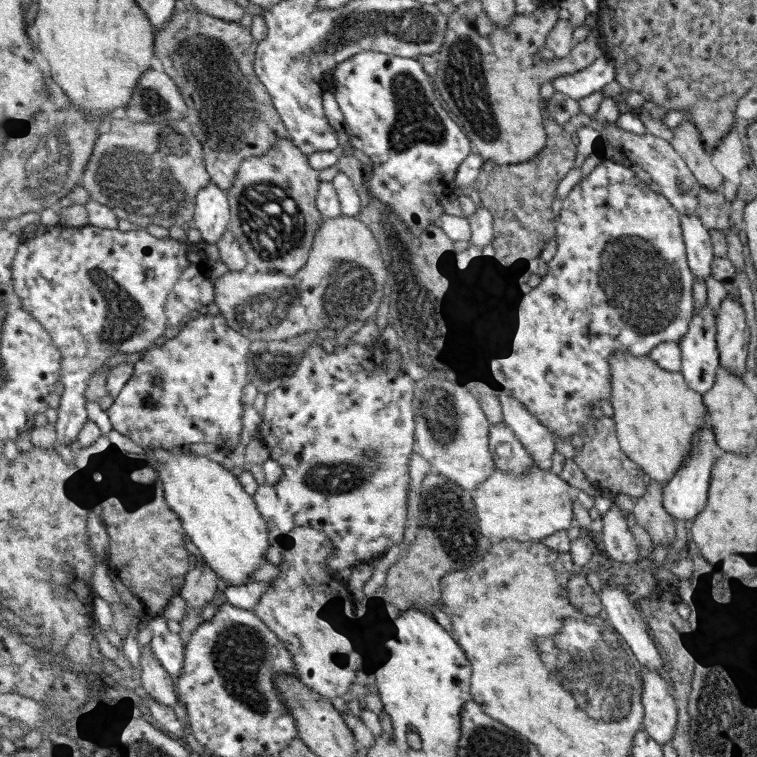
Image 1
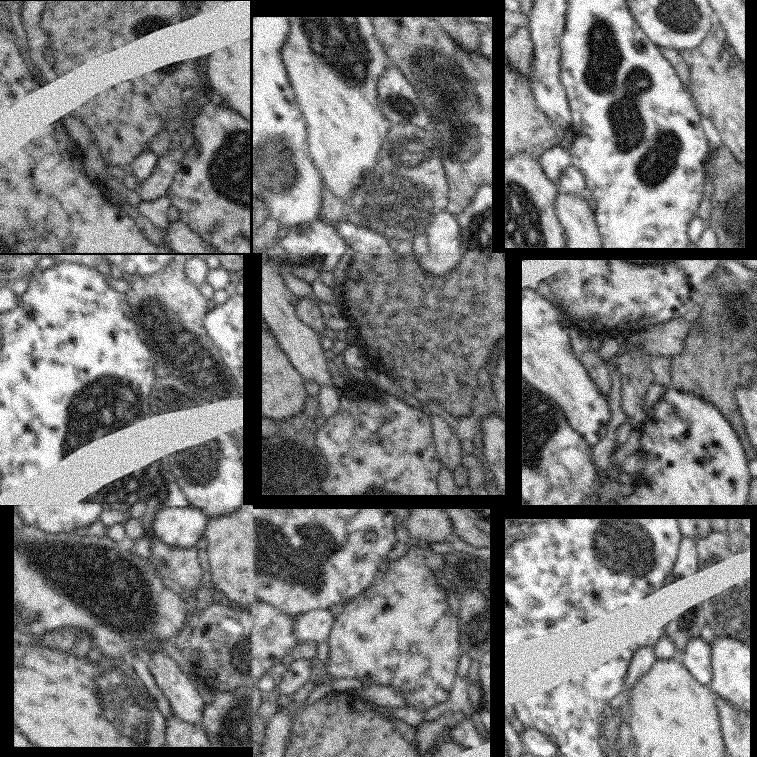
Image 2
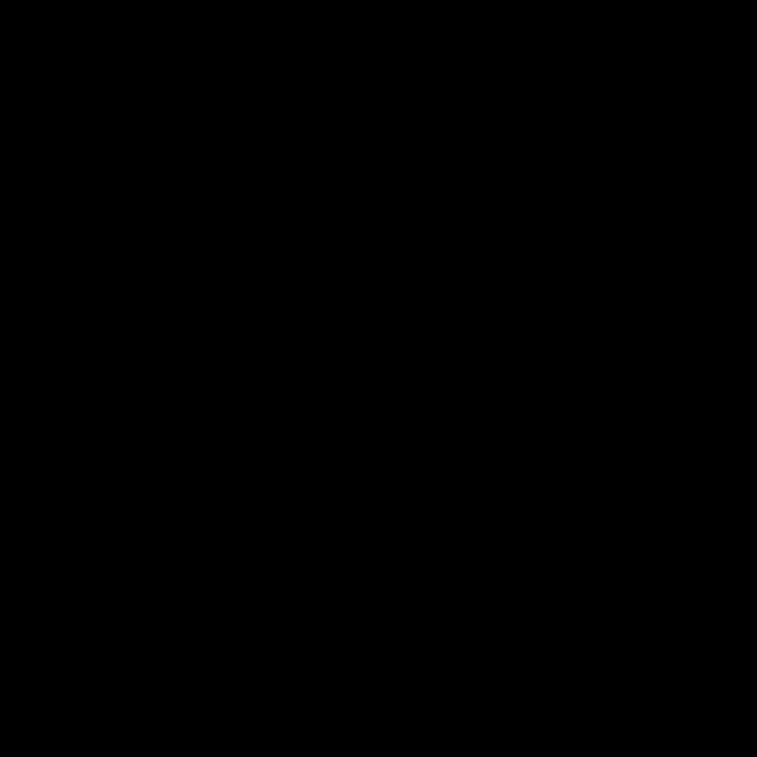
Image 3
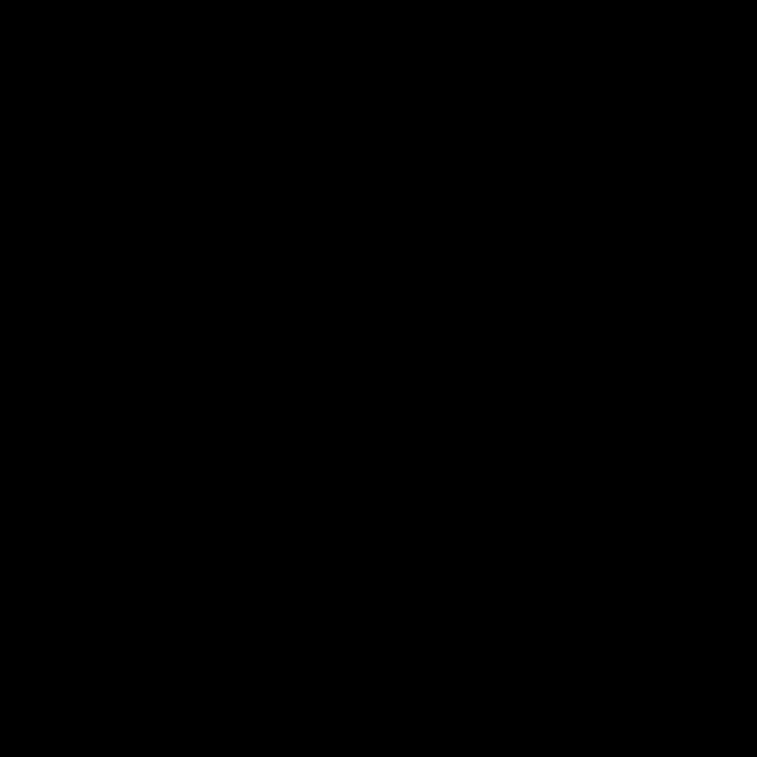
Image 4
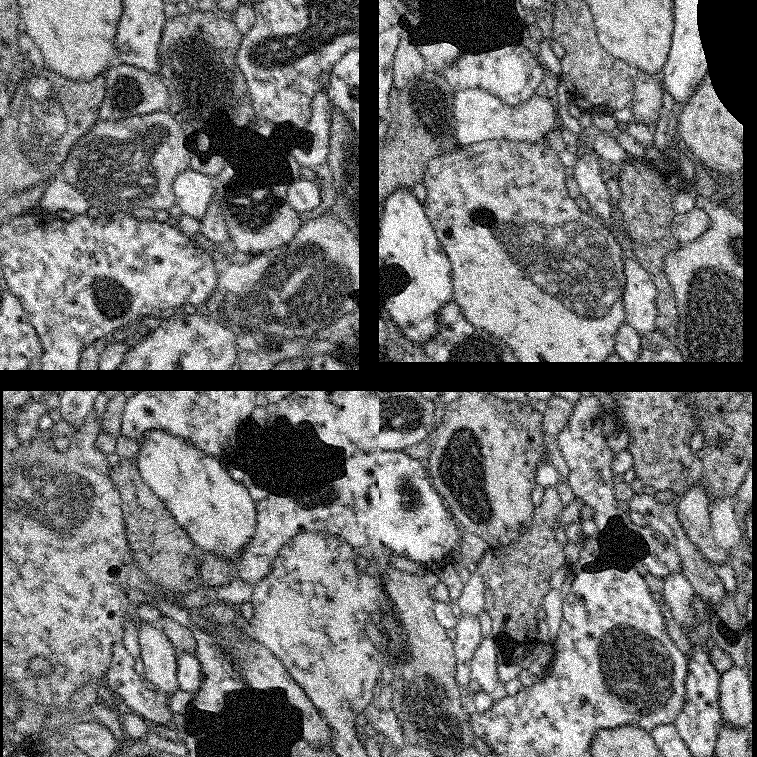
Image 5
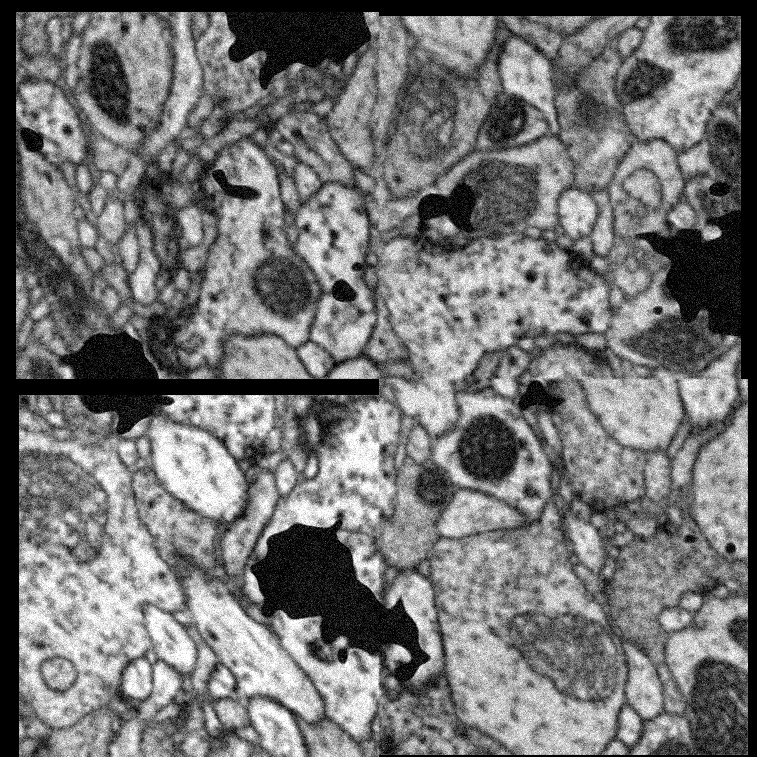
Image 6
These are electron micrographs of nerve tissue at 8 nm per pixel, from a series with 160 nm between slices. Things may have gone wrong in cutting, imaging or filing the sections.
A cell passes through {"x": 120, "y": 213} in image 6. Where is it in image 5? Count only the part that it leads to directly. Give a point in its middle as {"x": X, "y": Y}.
{"x": 470, "y": 633}

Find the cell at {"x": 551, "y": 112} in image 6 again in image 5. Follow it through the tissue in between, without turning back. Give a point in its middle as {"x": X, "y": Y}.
{"x": 141, "y": 30}

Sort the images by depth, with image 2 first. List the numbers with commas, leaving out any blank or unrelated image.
2, 1, 5, 6

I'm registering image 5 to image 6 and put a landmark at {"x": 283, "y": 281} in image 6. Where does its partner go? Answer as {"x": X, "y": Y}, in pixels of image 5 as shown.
{"x": 641, "y": 661}

